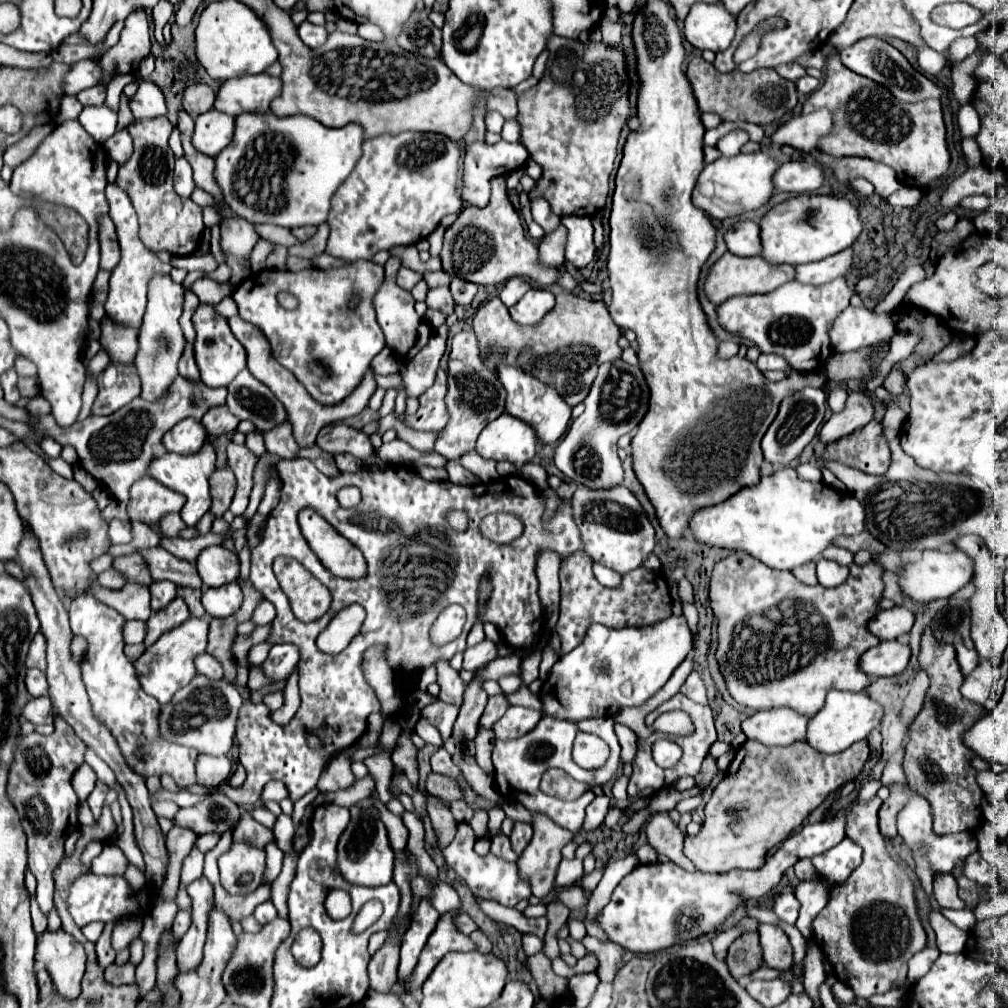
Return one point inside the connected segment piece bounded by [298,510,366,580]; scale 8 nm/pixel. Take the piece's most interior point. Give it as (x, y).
(337, 554)

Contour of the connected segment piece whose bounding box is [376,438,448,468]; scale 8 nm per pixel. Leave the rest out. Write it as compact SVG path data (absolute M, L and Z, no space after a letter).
M396 438L392 442L384 442L376 454L386 464L408 464L408 466L414 466L414 468L418 468L422 464L442 468L448 462L442 454L438 454L438 452L422 454L416 448L412 448L408 442L400 440L400 438Z

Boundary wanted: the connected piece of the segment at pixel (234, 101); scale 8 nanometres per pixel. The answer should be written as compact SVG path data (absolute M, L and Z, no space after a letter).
M268 74L232 78L220 86L214 108L234 118L244 112L266 114L270 112L270 102L280 94L280 90L282 80Z

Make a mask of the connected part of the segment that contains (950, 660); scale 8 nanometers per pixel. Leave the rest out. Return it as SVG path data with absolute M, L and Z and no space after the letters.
M924 634L918 662L930 678L930 688L926 690L920 714L910 724L910 740L902 768L912 790L930 802L936 834L974 830L978 828L978 810L984 808L986 798L974 780L976 770L970 766L974 752L962 744L960 736L986 714L986 708L962 698L960 686L964 676L956 662L954 646L940 644L930 634Z

